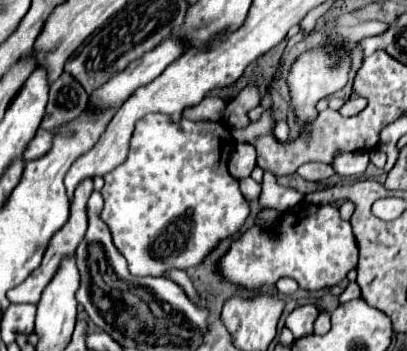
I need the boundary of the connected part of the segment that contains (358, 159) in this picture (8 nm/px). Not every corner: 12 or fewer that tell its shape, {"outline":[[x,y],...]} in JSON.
{"outline":[[338,152],[334,172],[358,176],[368,166],[368,152]]}

